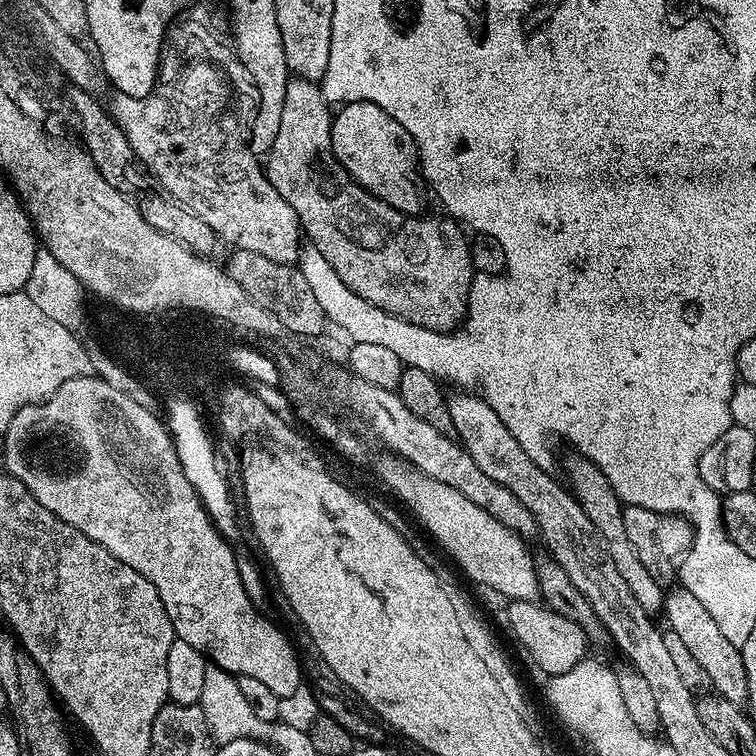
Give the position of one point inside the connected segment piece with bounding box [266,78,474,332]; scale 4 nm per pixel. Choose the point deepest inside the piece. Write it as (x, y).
(419, 268)

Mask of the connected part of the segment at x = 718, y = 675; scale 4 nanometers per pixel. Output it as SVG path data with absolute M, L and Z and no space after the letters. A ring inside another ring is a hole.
M676 586L673 592L669 591L665 595L663 611L668 612L668 624L672 627L673 634L680 639L681 646L688 651L689 658L704 671L705 678L712 683L711 691L735 704L747 705L746 666L742 666L740 649L723 636L722 630L718 630L718 622L710 618L706 606L702 606L702 602L698 602L698 598L690 594L690 590Z

